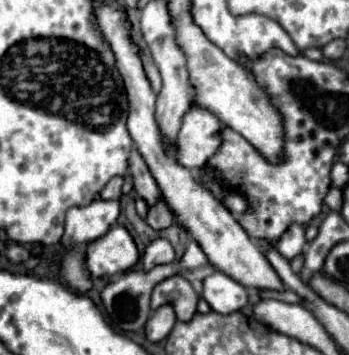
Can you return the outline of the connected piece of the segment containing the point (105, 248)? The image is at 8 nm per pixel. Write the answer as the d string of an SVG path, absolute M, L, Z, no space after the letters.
M114 225L106 235L86 247L86 267L94 277L128 271L138 257L136 243L124 225Z

